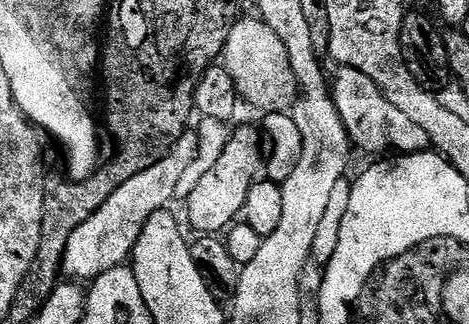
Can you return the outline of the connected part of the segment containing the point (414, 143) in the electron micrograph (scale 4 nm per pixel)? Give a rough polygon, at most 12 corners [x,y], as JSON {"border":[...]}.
{"border":[[354,68],[333,101],[354,149],[430,147],[427,132]]}

